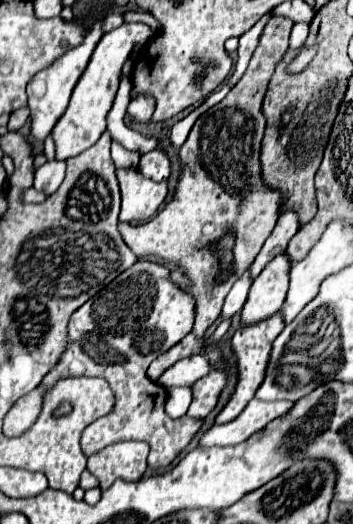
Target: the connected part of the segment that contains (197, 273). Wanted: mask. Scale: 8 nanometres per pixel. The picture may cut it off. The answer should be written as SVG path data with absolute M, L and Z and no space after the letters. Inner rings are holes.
M271 18L263 28L263 34L253 52L247 72L241 76L241 80L229 90L229 94L219 104L215 104L213 108L205 112L205 118L199 118L195 122L185 144L179 150L181 172L177 178L173 198L167 202L167 206L159 210L159 214L153 216L145 224L119 222L119 232L125 244L135 254L155 254L167 262L175 262L181 268L183 276L191 280L191 286L187 288L187 292L195 298L195 324L193 324L191 334L195 334L197 338L203 338L205 330L219 318L221 304L229 288L243 276L243 272L255 260L257 252L261 250L263 242L273 232L273 226L277 222L281 194L261 184L261 170L259 170L259 146L261 146L261 138L265 130L265 116L261 112L261 102L263 102L267 84L275 72L277 62L283 60L289 48L291 26L293 22L289 18Z

